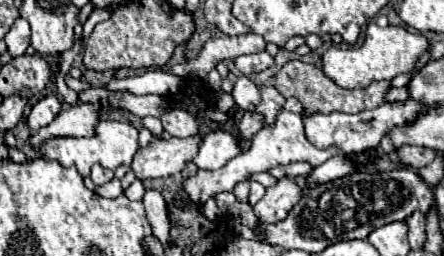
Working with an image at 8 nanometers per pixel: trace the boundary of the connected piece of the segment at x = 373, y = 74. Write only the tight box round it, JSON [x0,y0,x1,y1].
[322,23,428,89]

